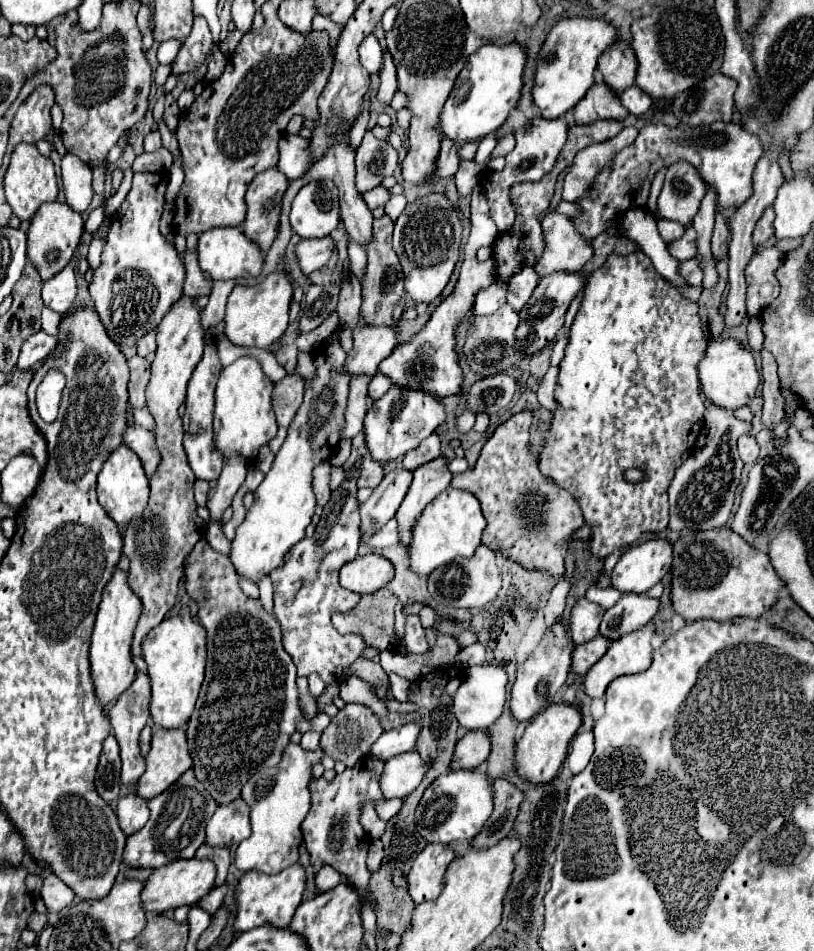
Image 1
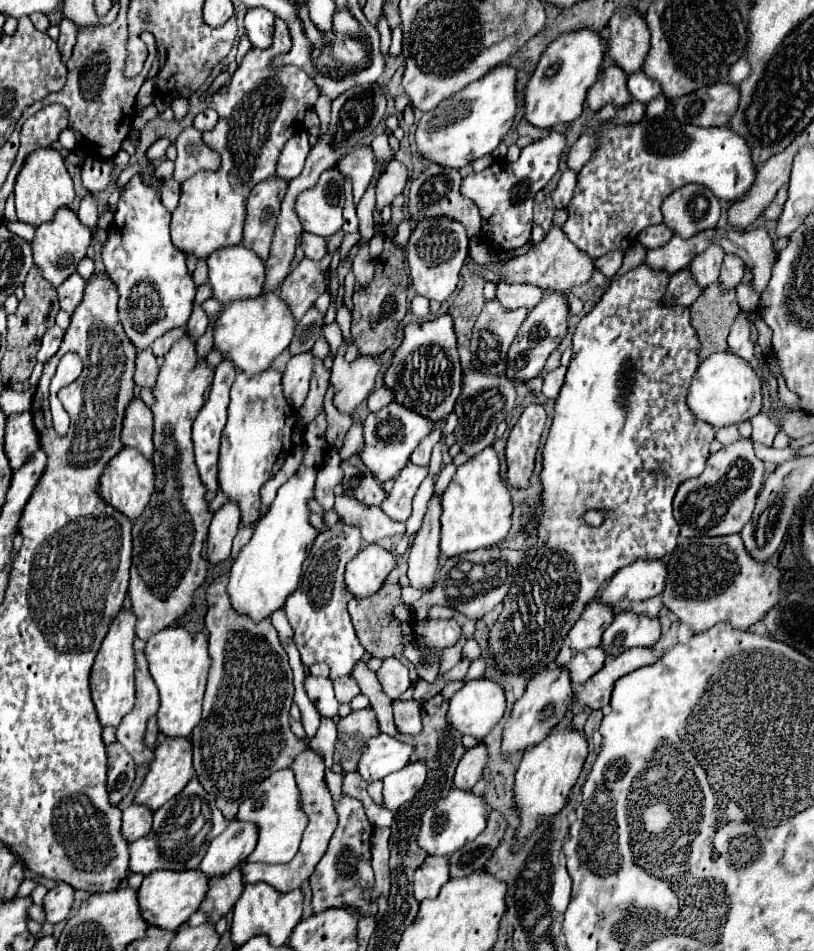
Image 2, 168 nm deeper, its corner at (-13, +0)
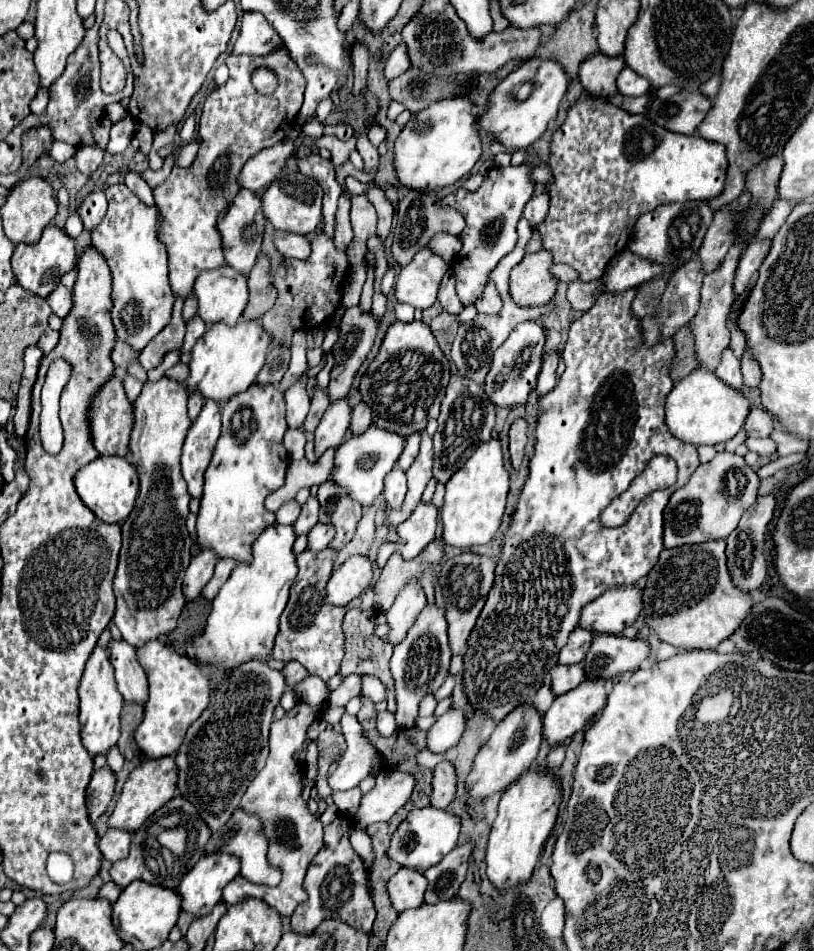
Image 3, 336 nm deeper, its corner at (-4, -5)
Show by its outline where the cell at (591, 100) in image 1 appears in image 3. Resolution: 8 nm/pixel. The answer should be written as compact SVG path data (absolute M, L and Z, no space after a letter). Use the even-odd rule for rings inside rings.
M596 52L584 58L584 62L580 64L578 76L584 90L600 98L608 98L610 94L616 92L614 82L622 68L624 68L622 56L606 56L602 52Z

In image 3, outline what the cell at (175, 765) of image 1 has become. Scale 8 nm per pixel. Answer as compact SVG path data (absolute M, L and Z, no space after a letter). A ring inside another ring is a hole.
M172 756L160 758L160 760L144 760L138 768L134 768L124 782L122 794L114 806L114 812L108 818L108 828L128 830L136 832L152 812L162 808L168 800L172 800L176 794L176 766L172 766Z

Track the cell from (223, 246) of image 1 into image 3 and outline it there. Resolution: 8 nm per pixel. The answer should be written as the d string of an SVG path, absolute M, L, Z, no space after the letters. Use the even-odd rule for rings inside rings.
M230 266L206 270L196 278L194 296L198 298L198 316L206 324L224 322L234 326L248 302L248 280Z

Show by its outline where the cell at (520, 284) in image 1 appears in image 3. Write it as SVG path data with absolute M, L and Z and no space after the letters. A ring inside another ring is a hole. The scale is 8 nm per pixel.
M488 282L488 286L484 288L484 294L476 300L476 310L482 314L498 314L502 308L502 300L498 296L498 290L494 286L494 282Z

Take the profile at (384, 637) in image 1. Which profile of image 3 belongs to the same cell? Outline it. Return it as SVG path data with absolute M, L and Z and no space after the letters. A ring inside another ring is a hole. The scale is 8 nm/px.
M350 608L344 616L344 624L342 624L342 630L344 630L344 638L346 638L346 654L344 654L344 660L340 664L340 670L338 674L342 678L346 678L348 674L358 674L358 676L374 676L378 678L388 694L386 694L386 702L388 702L388 712L396 712L396 700L394 700L394 686L392 686L392 674L390 674L390 668L388 668L388 662L390 662L390 656L392 656L392 646L388 646L388 642L384 638L378 638L374 636L374 626L376 626L376 612L370 608L366 612L360 612L358 608Z

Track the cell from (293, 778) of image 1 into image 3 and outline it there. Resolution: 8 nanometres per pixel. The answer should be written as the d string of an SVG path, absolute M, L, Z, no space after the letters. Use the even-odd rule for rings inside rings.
M236 810L232 814L232 818L216 832L210 836L208 846L204 848L204 854L214 854L214 852L226 852L232 854L240 860L242 870L240 874L244 878L248 878L254 884L266 884L266 886L278 886L280 882L280 872L272 866L268 866L266 860L266 850L268 850L268 840L264 838L264 834L260 834L260 822L256 822L256 818L242 814L242 810Z

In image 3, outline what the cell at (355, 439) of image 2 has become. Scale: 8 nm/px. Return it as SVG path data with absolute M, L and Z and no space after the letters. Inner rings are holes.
M329 448L328 452L324 452L324 456L316 462L316 464L306 464L306 458L302 458L300 462L292 462L288 466L288 474L286 474L286 484L284 488L276 490L274 494L270 494L270 498L266 500L268 510L276 512L286 500L294 498L296 492L300 488L310 488L314 484L322 484L330 478L330 470L332 470L332 462L334 462L335 449Z

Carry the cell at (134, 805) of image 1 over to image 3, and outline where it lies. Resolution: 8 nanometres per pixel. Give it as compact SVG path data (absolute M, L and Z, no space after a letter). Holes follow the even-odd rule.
M108 830L108 832L100 838L98 848L100 848L100 852L104 854L106 860L116 862L116 860L122 860L122 858L128 856L130 840L132 840L132 834L128 834L128 832Z

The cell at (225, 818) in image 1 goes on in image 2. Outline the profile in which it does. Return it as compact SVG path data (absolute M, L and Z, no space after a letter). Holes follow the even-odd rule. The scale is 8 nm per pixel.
M231 819L229 827L211 841L199 869L207 873L207 877L229 873L235 865L243 863L247 855L255 849L257 837L259 831L255 823Z

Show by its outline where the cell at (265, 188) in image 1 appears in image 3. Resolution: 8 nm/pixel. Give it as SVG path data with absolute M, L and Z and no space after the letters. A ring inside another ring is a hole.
M240 190L236 194L236 198L232 200L230 208L226 210L226 214L218 220L218 232L222 238L222 250L224 250L224 260L228 266L232 266L236 272L248 276L254 262L256 262L256 254L260 250L262 244L262 234L264 234L264 224L266 218L260 210L260 198L250 192L250 190Z

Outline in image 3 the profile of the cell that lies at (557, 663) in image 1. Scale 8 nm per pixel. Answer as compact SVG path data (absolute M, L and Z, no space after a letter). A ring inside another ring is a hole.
M522 706L520 710L514 710L496 726L492 732L490 740L480 748L474 766L466 778L466 792L474 800L488 800L492 794L508 790L512 782L516 782L534 762L538 748L542 744L542 734L540 734L540 714L534 706Z

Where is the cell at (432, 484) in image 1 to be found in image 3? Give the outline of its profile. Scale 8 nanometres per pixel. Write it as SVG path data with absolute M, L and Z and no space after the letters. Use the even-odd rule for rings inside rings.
M416 580L408 582L402 588L402 592L396 596L394 606L386 612L386 622L390 628L386 640L392 646L400 644L406 638L408 630L414 626L414 622L424 606L426 606L426 596L424 596L420 584Z

